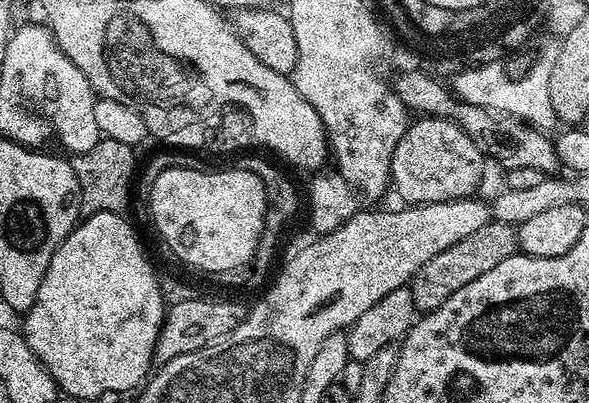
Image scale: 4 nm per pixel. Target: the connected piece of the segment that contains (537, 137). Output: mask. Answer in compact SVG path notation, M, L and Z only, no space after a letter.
M428 71L404 73L397 81L394 81L394 88L404 105L413 114L441 117L462 127L462 131L466 131L466 135L474 139L481 153L487 155L491 160L493 157L501 165L501 170L534 167L546 175L552 175L561 168L556 154L555 140L547 132L535 129L533 125L528 125L516 117L509 117L507 113L497 109L487 109L478 107L474 103L461 101L459 97L450 92L449 86L443 80L437 79Z

